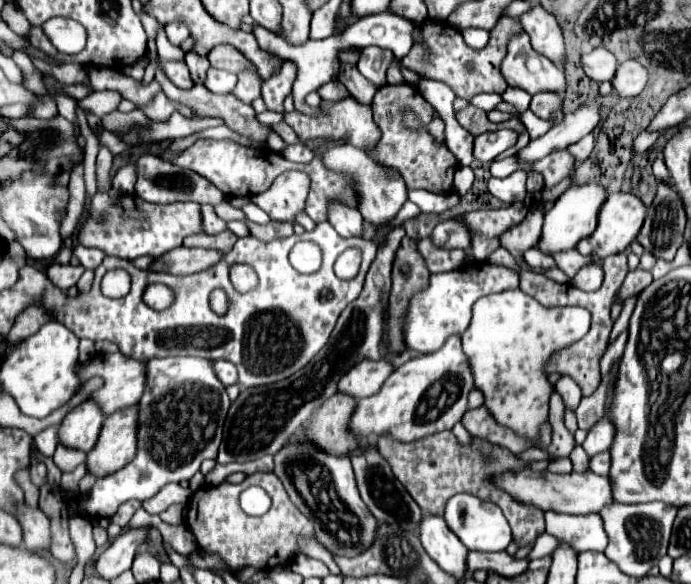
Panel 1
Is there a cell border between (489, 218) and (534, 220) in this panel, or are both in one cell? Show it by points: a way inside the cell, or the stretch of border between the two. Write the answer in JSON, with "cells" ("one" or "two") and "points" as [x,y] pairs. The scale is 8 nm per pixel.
{"cells":"two","points":[[501,245],[500,236],[507,229],[509,229],[509,227],[522,223],[523,219],[525,219],[525,217],[527,216],[529,209]]}

